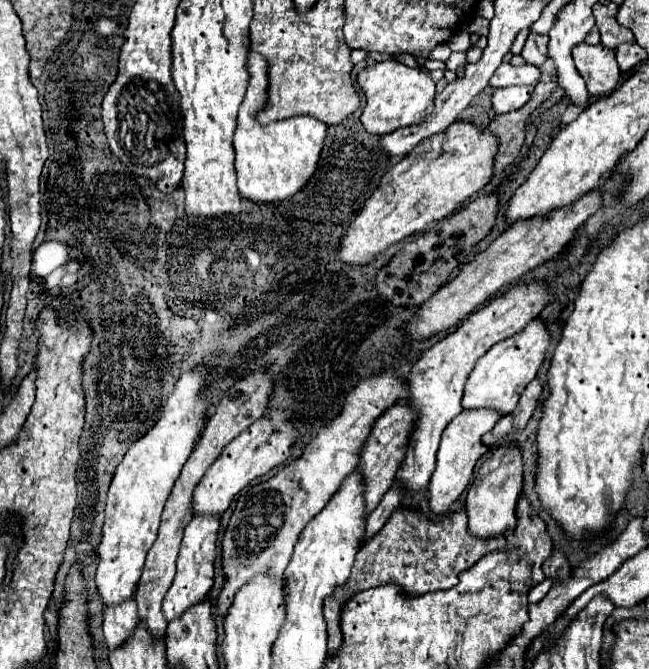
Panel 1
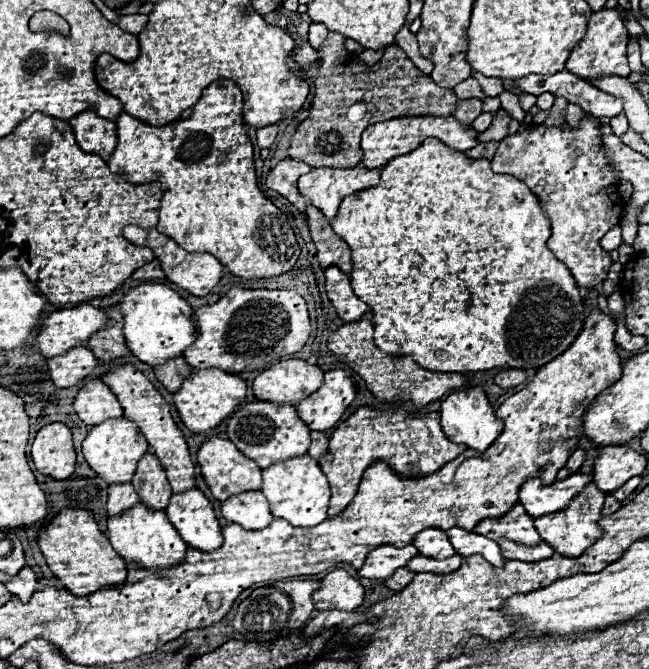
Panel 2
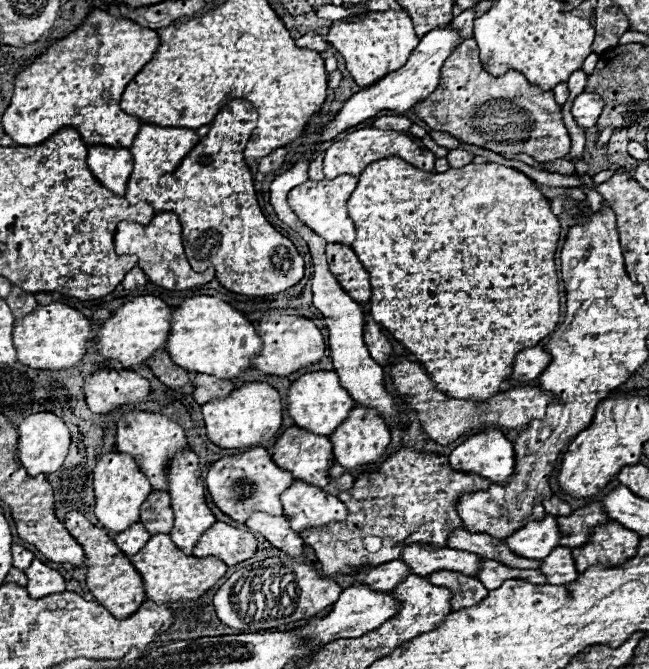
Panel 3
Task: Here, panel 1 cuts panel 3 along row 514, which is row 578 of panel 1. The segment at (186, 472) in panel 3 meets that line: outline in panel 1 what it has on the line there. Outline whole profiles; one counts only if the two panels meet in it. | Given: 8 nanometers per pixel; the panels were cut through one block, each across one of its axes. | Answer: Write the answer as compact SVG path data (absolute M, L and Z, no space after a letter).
M206 514L206 516L194 516L190 524L184 528L184 540L178 554L178 570L176 578L170 586L170 590L164 596L162 612L166 620L174 620L184 614L190 606L206 600L212 584L214 584L214 562L216 562L216 540L218 540L218 528L220 528L220 516L218 514Z

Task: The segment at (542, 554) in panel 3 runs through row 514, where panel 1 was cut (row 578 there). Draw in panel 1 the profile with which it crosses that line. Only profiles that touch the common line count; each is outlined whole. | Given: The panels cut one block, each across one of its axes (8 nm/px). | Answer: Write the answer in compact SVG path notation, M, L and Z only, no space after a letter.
M544 578L542 582L538 582L530 592L528 592L528 602L530 604L534 604L534 602L540 602L546 594L548 594L548 590L550 590L550 586L552 586L552 578Z

